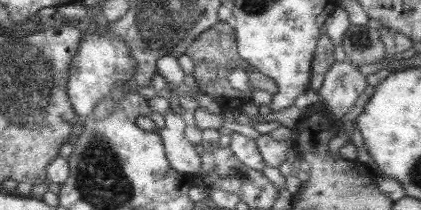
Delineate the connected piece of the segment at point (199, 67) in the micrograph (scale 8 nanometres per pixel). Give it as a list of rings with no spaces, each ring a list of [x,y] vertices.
[[[218,21],[213,28],[196,38],[191,48],[186,52],[186,56],[195,62],[195,74],[193,76],[197,86],[206,94],[214,97],[225,96],[226,98],[249,100],[250,92],[238,91],[236,88],[232,88],[232,84],[228,80],[228,76],[238,68],[247,73],[249,84],[252,85],[253,90],[264,90],[272,96],[278,92],[277,82],[274,82],[273,78],[260,72],[239,54],[237,31],[226,21]]]

